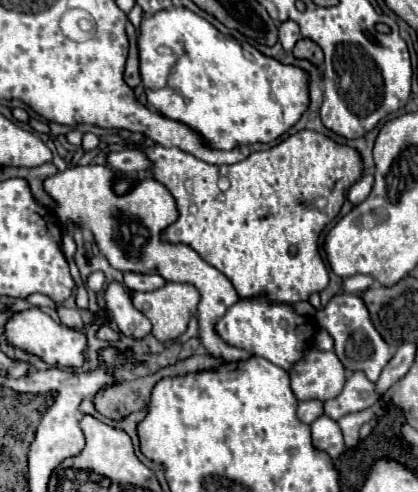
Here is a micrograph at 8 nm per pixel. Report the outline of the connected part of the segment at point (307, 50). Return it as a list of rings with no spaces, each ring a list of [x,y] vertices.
[[[300,38],[300,40],[296,42],[296,46],[294,46],[292,52],[294,52],[296,58],[308,58],[308,60],[312,60],[314,64],[322,66],[322,60],[324,60],[322,50],[320,50],[320,46],[316,46],[316,42],[312,42],[312,40],[308,40],[308,38]]]

